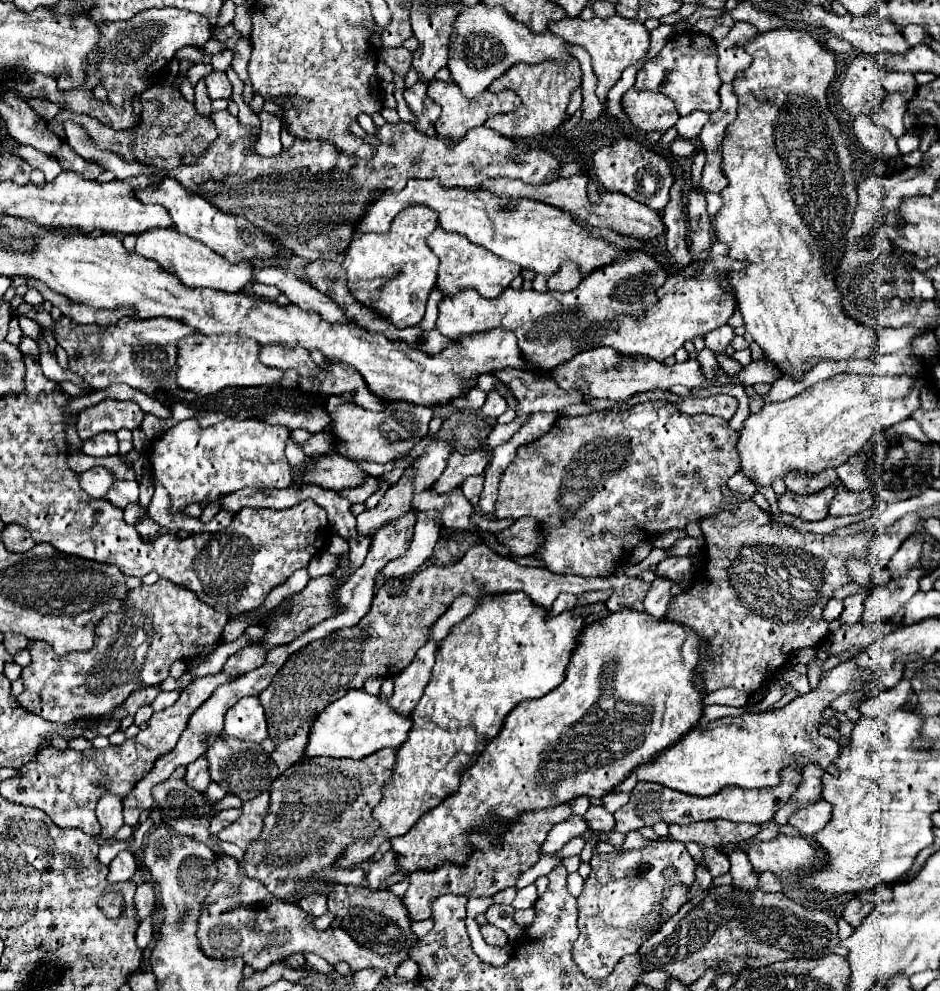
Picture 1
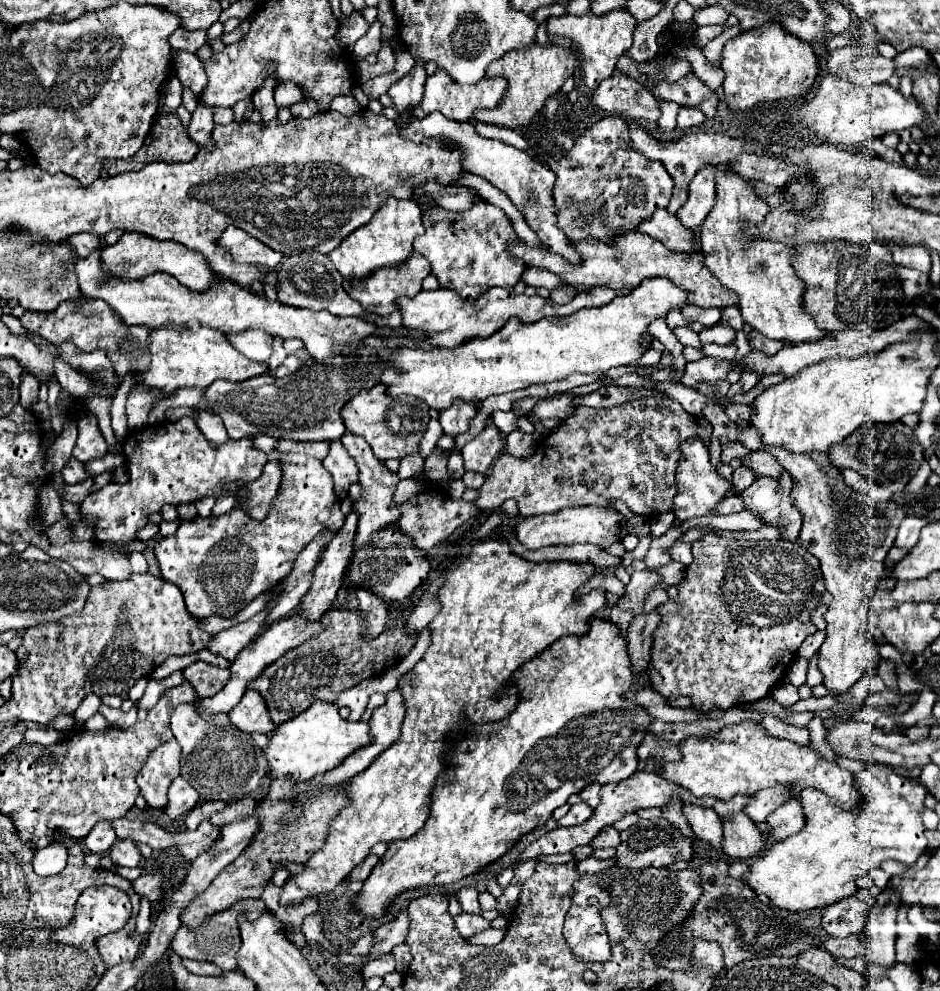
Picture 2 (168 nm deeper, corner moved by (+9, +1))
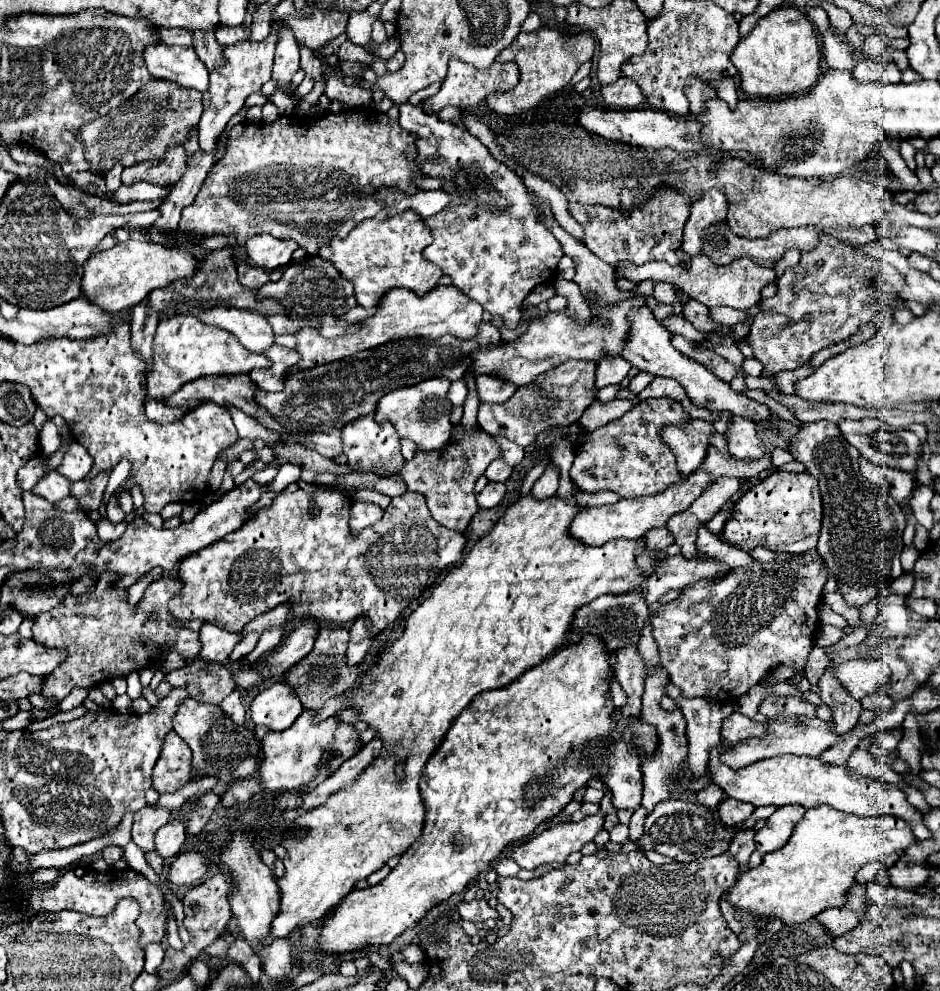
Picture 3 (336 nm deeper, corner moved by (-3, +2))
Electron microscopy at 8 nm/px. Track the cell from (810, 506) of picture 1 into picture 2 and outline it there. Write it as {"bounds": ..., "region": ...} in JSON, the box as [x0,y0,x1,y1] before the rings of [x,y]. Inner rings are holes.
{"bounds":[741,473,803,539],"region":[[[787,473],[779,481],[771,481],[771,477],[759,477],[755,483],[741,493],[747,509],[759,513],[767,525],[785,527],[785,539],[797,539],[803,517],[795,507],[791,497],[793,481]]]}

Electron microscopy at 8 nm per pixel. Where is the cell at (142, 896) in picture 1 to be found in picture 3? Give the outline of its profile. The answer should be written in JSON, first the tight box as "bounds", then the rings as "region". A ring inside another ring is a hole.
{"bounds":[169,852,207,884],"region":[[[185,852],[179,854],[171,868],[169,868],[169,880],[173,884],[193,884],[207,872],[207,866],[203,862],[203,856],[199,852]]]}

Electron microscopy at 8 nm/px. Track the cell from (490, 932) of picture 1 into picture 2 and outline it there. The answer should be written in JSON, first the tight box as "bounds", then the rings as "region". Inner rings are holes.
{"bounds":[455,913,491,939],"region":[[[461,913],[455,917],[455,927],[459,929],[463,939],[469,939],[485,929],[491,929],[491,921],[487,921],[481,915],[469,915],[469,913]]]}

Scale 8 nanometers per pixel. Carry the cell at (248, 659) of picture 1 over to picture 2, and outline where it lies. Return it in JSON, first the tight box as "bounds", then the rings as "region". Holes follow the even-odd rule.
{"bounds":[183,661,231,697],"region":[[[195,661],[183,671],[183,675],[185,679],[189,679],[191,685],[195,685],[195,691],[199,697],[209,697],[209,695],[215,695],[219,689],[223,689],[223,685],[231,677],[231,671],[203,661]]]}

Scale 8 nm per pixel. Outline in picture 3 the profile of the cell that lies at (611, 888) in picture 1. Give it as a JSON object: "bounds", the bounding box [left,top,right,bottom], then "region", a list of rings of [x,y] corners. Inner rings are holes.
{"bounds":[637,800,775,862],"region":[[[663,800],[645,820],[645,834],[643,838],[637,842],[641,852],[647,850],[655,850],[659,854],[685,854],[685,862],[689,860],[703,860],[703,858],[711,858],[717,854],[727,852],[733,836],[737,830],[745,830],[745,828],[753,828],[757,820],[761,818],[769,818],[773,814],[775,808],[755,808],[755,812],[749,816],[749,820],[745,820],[739,826],[727,828],[721,824],[719,816],[715,816],[715,810],[705,808],[697,802],[685,802],[685,800]]]}

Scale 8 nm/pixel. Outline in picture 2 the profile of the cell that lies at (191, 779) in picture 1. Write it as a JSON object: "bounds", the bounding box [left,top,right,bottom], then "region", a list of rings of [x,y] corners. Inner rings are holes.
{"bounds":[165,777,199,819],"region":[[[183,777],[173,779],[171,787],[169,787],[169,803],[165,807],[167,817],[175,819],[185,815],[185,811],[191,811],[197,803],[199,803],[199,793],[189,785],[189,781],[185,781]]]}

